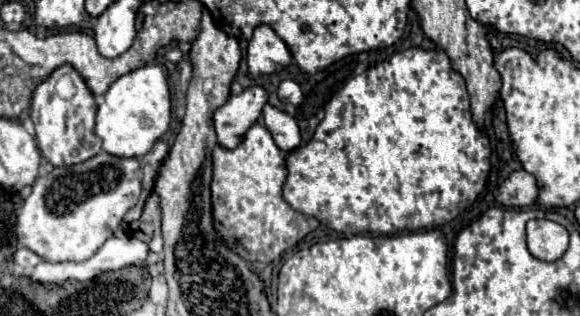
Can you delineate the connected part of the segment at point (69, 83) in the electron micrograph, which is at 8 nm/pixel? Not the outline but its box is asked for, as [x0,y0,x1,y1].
[31,64,101,166]

